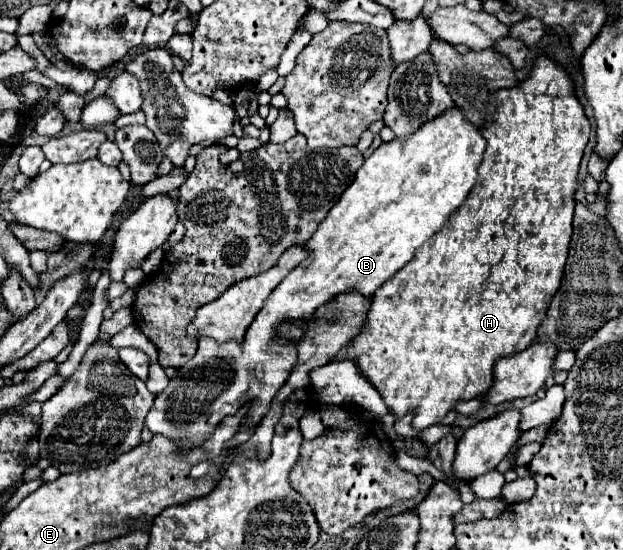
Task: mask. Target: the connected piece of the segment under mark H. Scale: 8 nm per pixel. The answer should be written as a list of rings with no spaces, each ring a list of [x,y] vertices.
[[[547,56],[537,58],[535,68],[531,76],[521,82],[517,88],[511,90],[501,90],[493,94],[493,100],[489,100],[489,118],[483,128],[483,136],[487,138],[487,148],[483,154],[483,162],[479,166],[479,176],[475,186],[471,188],[471,194],[467,196],[465,204],[459,208],[457,214],[449,218],[449,222],[437,232],[427,246],[423,244],[411,262],[407,262],[391,280],[387,280],[375,294],[371,302],[371,310],[367,314],[367,328],[353,340],[353,348],[357,354],[357,366],[359,370],[369,378],[369,382],[377,388],[381,394],[383,402],[387,404],[389,412],[395,414],[395,418],[403,418],[409,412],[413,412],[411,428],[415,430],[425,430],[433,424],[439,424],[449,410],[453,410],[459,402],[479,398],[483,396],[491,384],[493,384],[493,366],[497,358],[513,356],[517,352],[523,352],[529,348],[535,338],[537,338],[537,328],[541,320],[547,314],[547,308],[551,304],[551,298],[555,296],[561,278],[563,278],[563,266],[567,260],[567,250],[569,250],[569,240],[573,232],[573,208],[575,208],[575,190],[577,190],[577,170],[579,162],[583,156],[583,150],[589,140],[589,130],[591,124],[583,112],[583,106],[575,98],[573,92],[573,82],[569,80],[567,72],[549,60]]]

